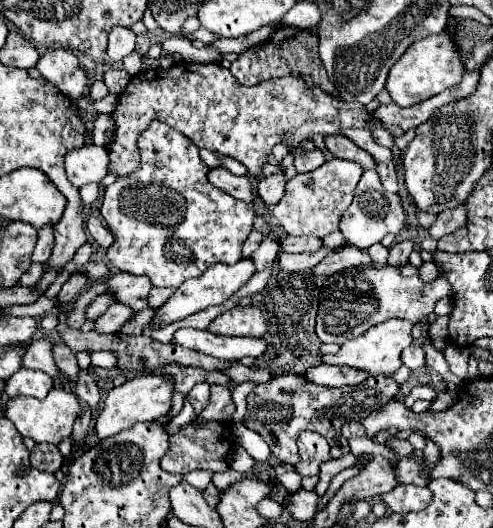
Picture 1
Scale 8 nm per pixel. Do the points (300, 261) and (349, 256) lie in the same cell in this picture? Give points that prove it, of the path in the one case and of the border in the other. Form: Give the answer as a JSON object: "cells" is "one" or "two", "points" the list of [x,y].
{"cells":"two","points":[[311,270],[318,263],[320,263],[320,261],[323,261],[330,253],[341,251],[343,248]]}

